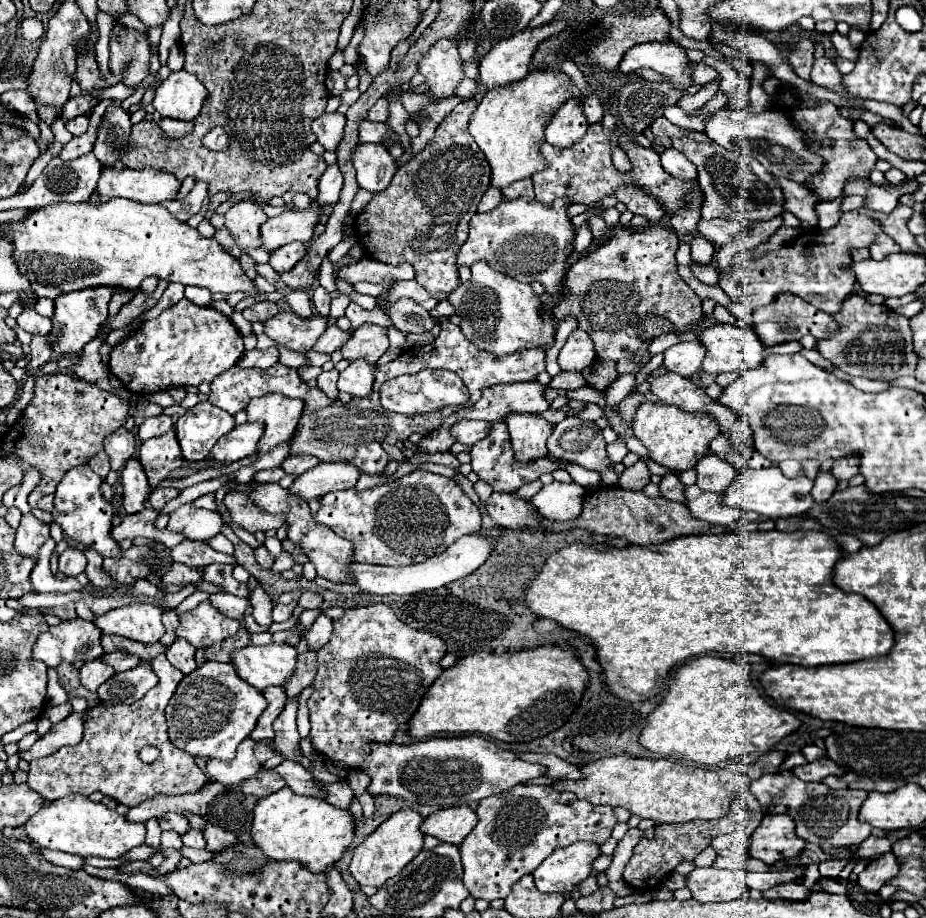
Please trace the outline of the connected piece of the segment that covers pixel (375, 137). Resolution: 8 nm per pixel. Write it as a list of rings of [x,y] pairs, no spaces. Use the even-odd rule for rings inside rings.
[[[364,120],[358,130],[360,130],[360,142],[382,142],[394,132],[388,124],[378,124],[370,120]]]

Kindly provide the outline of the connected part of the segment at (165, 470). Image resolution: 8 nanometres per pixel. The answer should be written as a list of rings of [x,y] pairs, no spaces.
[[[174,428],[170,432],[166,432],[164,436],[142,442],[138,458],[144,466],[150,486],[158,486],[164,478],[170,476],[170,472],[178,470],[182,466],[184,458],[182,458]]]

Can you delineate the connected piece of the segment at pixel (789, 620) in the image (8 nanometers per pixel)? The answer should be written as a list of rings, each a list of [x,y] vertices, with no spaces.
[[[824,532],[690,534],[656,546],[622,550],[608,544],[574,544],[548,556],[540,574],[528,580],[524,600],[538,618],[550,618],[588,638],[606,676],[606,692],[636,702],[658,686],[658,678],[668,678],[672,666],[706,652],[760,654],[780,664],[808,668],[888,654],[894,632],[876,606],[832,584],[832,570],[840,558],[840,546]]]

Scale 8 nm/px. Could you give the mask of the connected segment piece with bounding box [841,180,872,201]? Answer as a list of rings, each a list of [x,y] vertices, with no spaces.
[[[850,180],[844,187],[843,198],[841,198],[841,201],[848,196],[862,196],[862,194],[866,194],[866,188],[868,188],[870,184],[872,184],[870,180]]]

